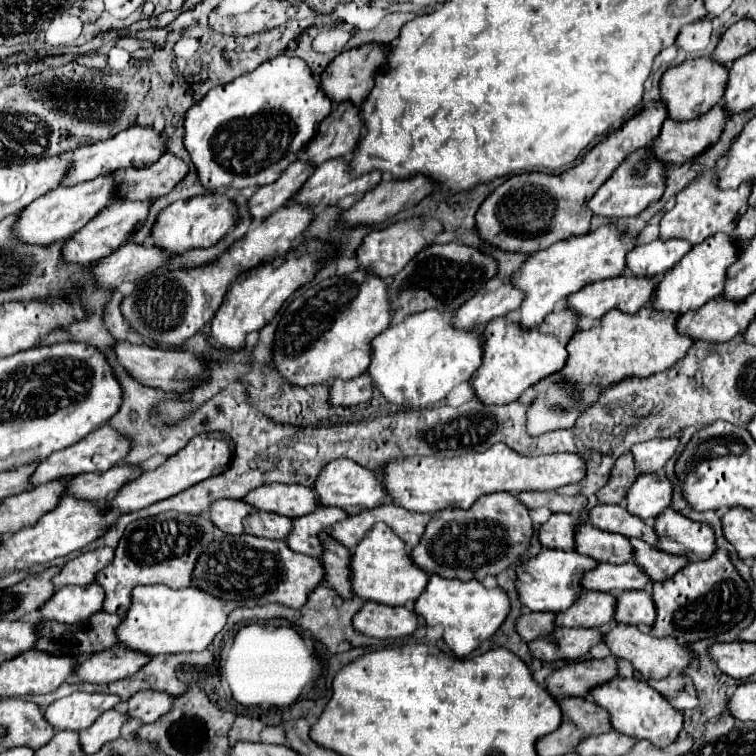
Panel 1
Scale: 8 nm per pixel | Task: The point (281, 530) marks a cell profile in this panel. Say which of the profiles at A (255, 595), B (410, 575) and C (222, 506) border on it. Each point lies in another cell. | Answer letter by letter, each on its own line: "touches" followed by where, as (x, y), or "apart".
A: touches (263, 537)
B: apart
C: touches (243, 518)

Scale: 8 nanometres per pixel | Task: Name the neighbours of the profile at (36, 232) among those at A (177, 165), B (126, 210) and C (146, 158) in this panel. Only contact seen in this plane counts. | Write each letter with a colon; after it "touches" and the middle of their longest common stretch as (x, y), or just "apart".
A: touches (116, 184)
B: touches (90, 219)
C: touches (87, 180)

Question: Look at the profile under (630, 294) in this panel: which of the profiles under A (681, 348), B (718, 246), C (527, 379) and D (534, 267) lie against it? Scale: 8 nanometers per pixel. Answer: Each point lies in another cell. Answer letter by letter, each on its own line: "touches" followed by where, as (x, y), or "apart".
A: touches (624, 311)
B: touches (654, 292)
C: touches (573, 311)
D: touches (586, 285)

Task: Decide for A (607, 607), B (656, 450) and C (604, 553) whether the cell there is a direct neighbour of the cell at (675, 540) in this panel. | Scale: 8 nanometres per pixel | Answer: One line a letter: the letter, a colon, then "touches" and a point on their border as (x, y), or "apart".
A: apart
B: apart
C: apart

